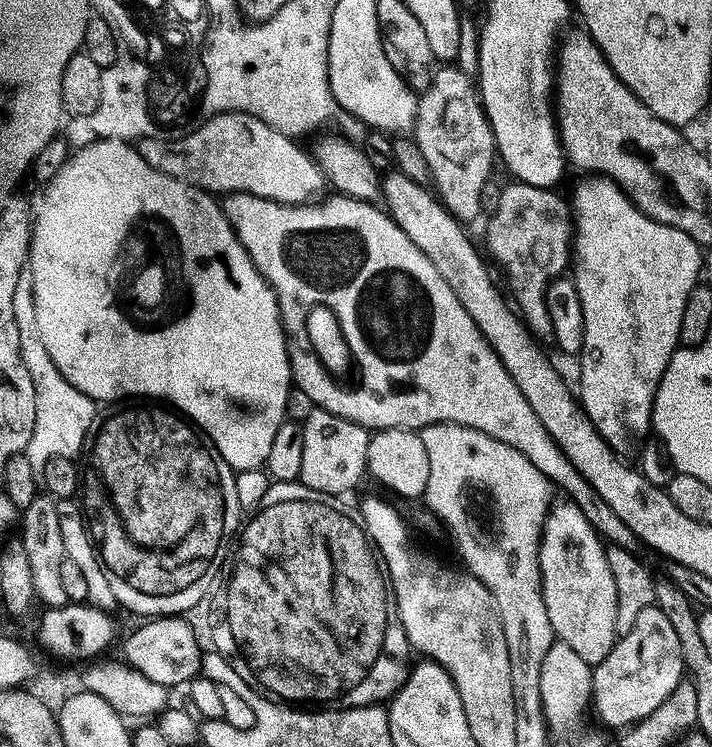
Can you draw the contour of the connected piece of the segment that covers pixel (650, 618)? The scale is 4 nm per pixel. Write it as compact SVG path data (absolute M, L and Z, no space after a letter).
M653 606L642 611L630 634L619 637L610 658L595 665L592 674L595 715L596 712L600 715L601 725L627 729L650 718L685 680L684 647L678 638L678 630L674 630L663 610Z

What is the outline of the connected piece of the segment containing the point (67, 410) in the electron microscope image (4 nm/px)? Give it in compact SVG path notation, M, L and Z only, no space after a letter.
M24 275L18 284L18 294L14 296L14 318L18 318L18 330L22 338L22 358L26 362L26 370L30 370L30 378L34 378L36 391L34 438L30 438L26 455L30 458L30 466L34 466L34 474L40 478L50 458L76 458L79 452L81 455L85 451L88 431L98 415L98 404L82 394L82 390L66 382L62 370L54 366L54 358L50 358L50 350L46 348L46 342L42 338L42 326L38 324L36 290L32 285L31 275Z

